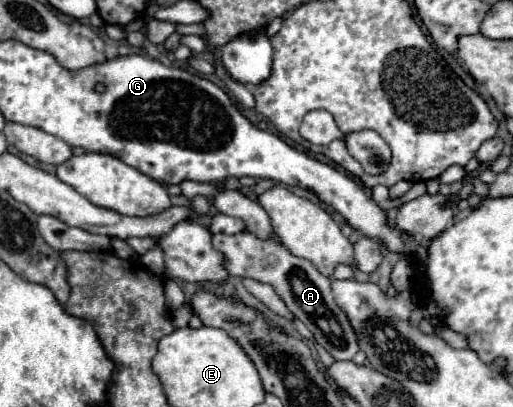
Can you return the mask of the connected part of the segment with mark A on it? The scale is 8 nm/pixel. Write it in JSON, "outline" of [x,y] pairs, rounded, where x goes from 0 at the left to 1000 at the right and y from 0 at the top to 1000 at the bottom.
{"outline":[[[493,570],[466,575],[415,575],[415,609],[439,624],[442,663],[450,678],[489,683],[536,708],[536,717],[556,737],[563,762],[614,821],[614,835],[653,880],[653,885],[684,885],[696,860],[696,821],[680,796],[676,771],[653,747],[645,717],[645,688],[630,678],[602,639],[567,624],[544,590],[517,585],[509,590]]]}

